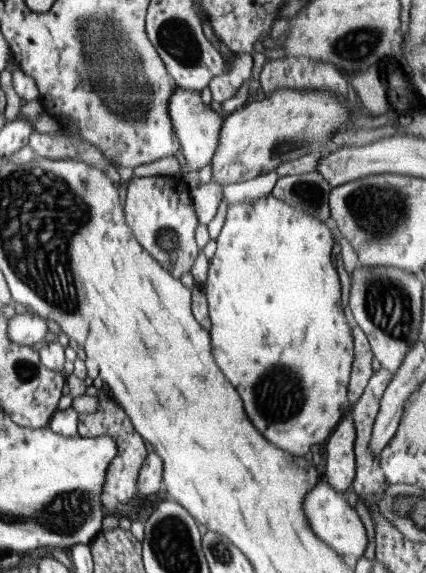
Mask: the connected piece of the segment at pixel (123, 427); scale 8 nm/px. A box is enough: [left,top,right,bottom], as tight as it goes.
[78,388,147,503]

